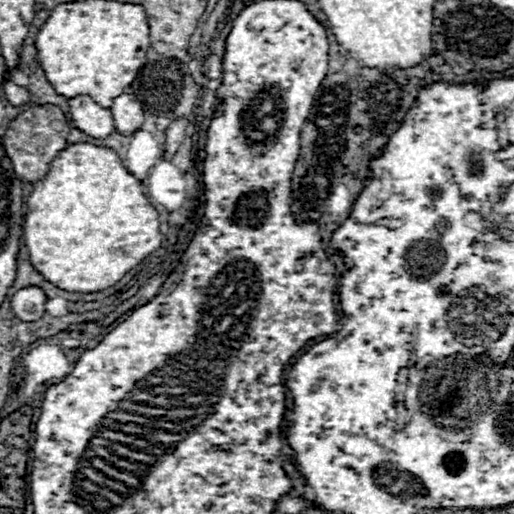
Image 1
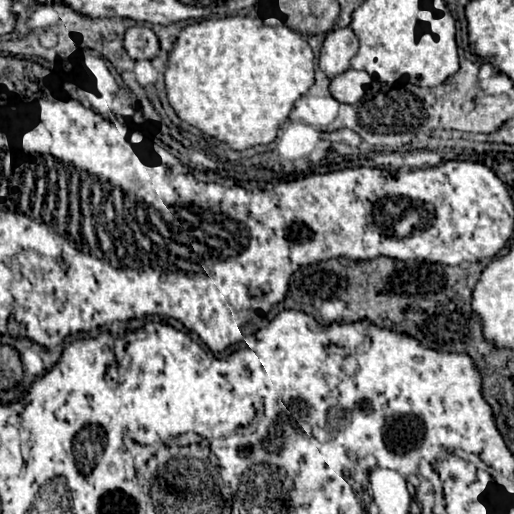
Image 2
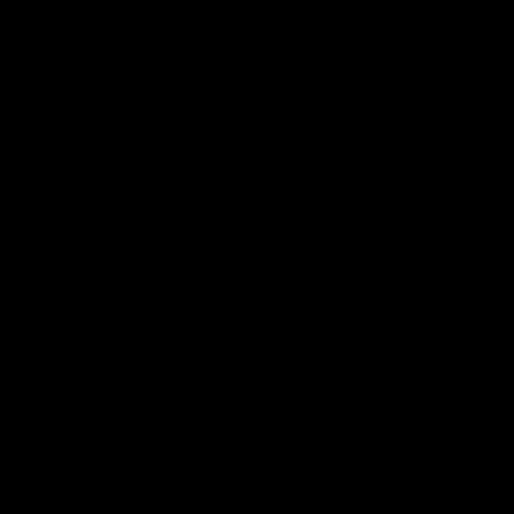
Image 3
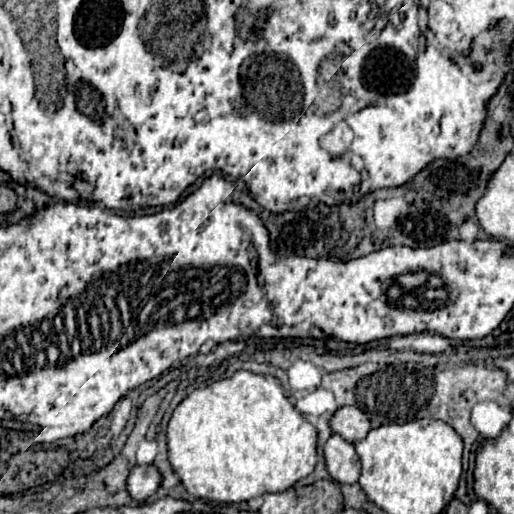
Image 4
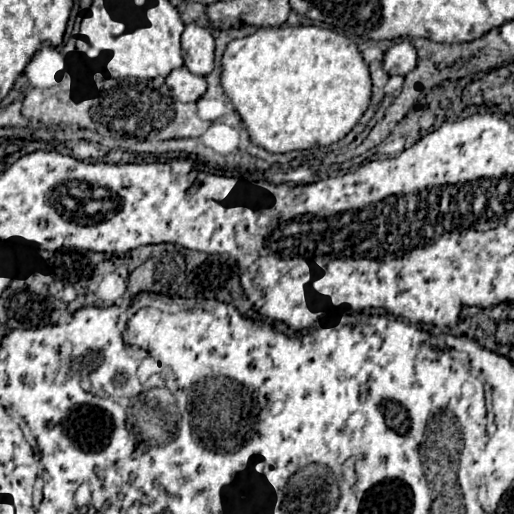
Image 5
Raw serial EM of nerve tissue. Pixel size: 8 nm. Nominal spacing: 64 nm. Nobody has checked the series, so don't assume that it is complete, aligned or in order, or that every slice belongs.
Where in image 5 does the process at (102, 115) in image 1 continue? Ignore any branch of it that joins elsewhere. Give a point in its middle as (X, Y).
(197, 46)

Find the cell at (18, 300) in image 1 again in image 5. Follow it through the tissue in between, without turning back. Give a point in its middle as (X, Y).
(400, 60)

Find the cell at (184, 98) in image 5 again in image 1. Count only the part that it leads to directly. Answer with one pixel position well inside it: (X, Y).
(127, 111)

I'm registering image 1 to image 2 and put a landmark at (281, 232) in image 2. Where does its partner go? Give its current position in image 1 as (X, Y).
(247, 224)

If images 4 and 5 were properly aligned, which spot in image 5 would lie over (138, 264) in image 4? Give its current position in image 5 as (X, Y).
(382, 262)

